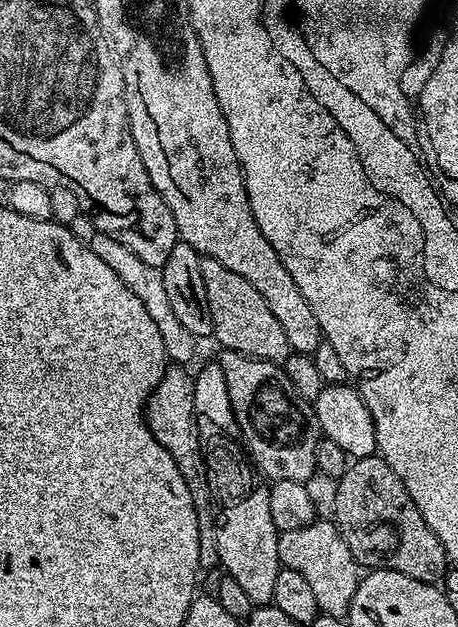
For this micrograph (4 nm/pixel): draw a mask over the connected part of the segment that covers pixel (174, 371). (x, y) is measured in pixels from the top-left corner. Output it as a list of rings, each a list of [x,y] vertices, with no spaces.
[[[172,365],[162,377],[155,382],[155,389],[148,401],[146,411],[144,410],[144,418],[146,426],[160,445],[167,449],[168,453],[172,453],[173,461],[176,467],[180,469],[181,476],[184,477],[184,483],[188,487],[188,491],[192,496],[193,508],[196,509],[197,521],[209,519],[209,510],[212,507],[212,498],[208,495],[208,487],[205,484],[205,478],[201,472],[204,461],[202,449],[204,446],[203,439],[200,439],[200,421],[194,412],[195,407],[195,383],[191,372],[186,372],[186,369],[180,365]]]

